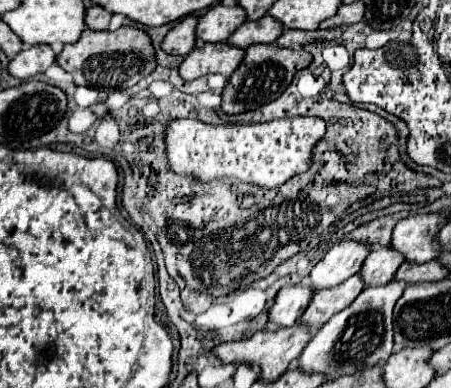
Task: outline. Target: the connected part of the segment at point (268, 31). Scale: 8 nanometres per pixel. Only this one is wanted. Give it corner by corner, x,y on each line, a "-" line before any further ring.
263,16
259,22
245,22
229,36
229,44
235,48
249,48
251,44
273,44
281,36
283,28
271,16

